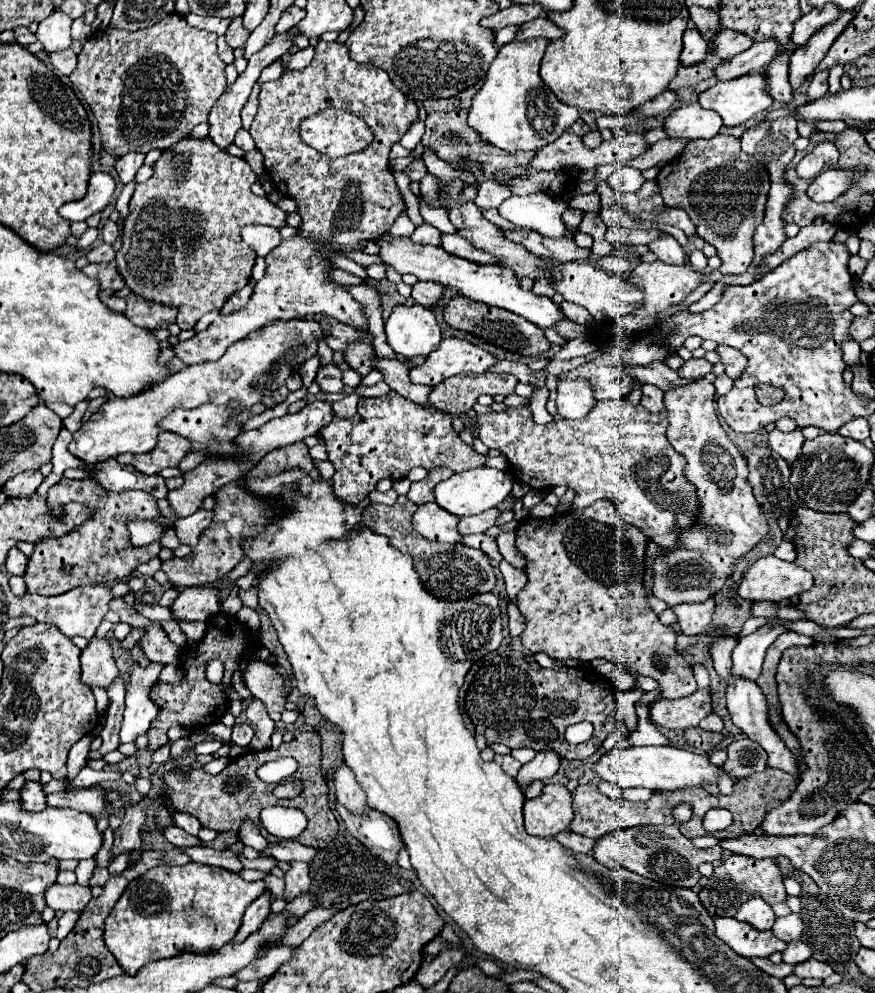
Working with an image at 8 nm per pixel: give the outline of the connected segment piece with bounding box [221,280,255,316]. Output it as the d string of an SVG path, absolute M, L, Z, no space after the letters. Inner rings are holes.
M249 280L249 284L247 284L245 288L237 290L237 292L235 292L227 302L225 302L225 306L221 308L221 316L229 316L231 312L235 312L235 310L243 308L243 306L247 304L247 300L249 300L249 296L251 296L251 292L253 292L253 286L255 286L255 280Z

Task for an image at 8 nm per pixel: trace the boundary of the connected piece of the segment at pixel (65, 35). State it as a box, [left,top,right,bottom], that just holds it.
[37,12,71,52]

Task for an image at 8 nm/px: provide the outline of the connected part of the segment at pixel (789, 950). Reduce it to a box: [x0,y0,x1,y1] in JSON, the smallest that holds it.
[783,942,811,964]

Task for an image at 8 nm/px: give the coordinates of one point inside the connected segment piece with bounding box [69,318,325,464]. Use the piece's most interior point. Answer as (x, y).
(252, 368)

